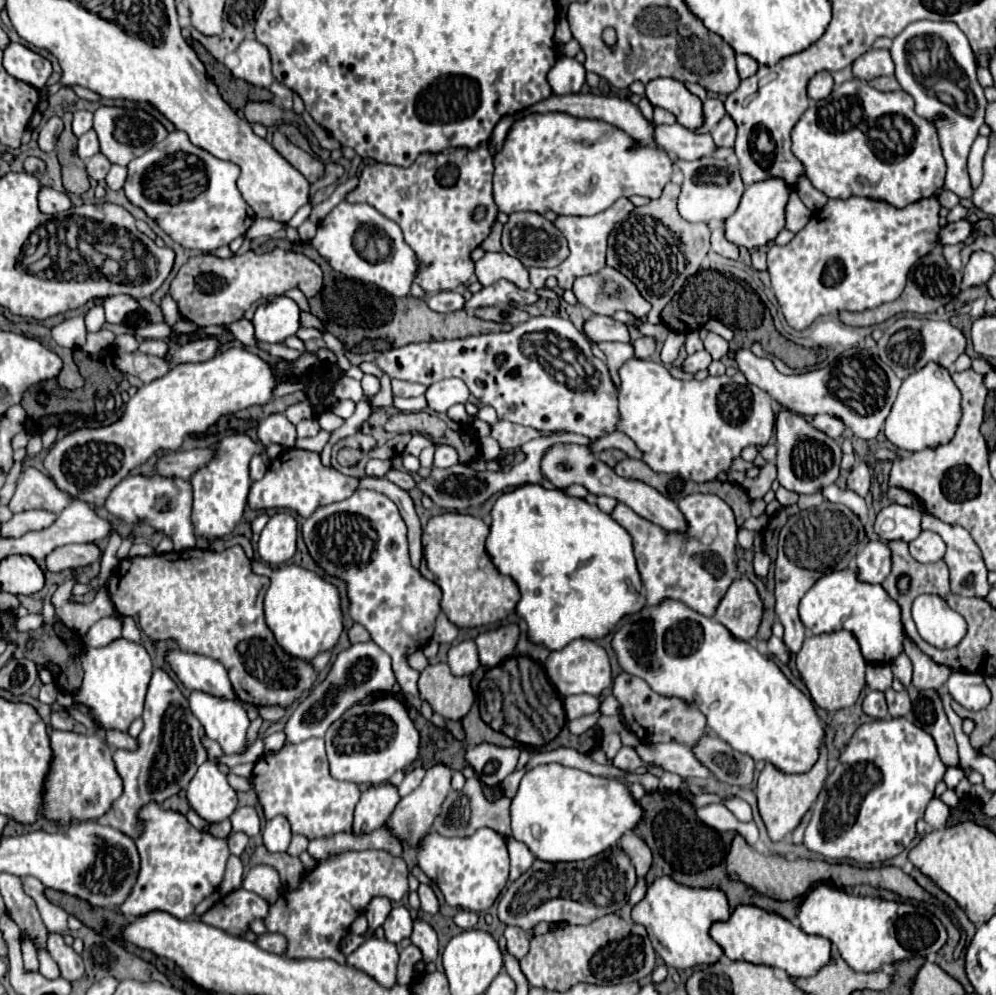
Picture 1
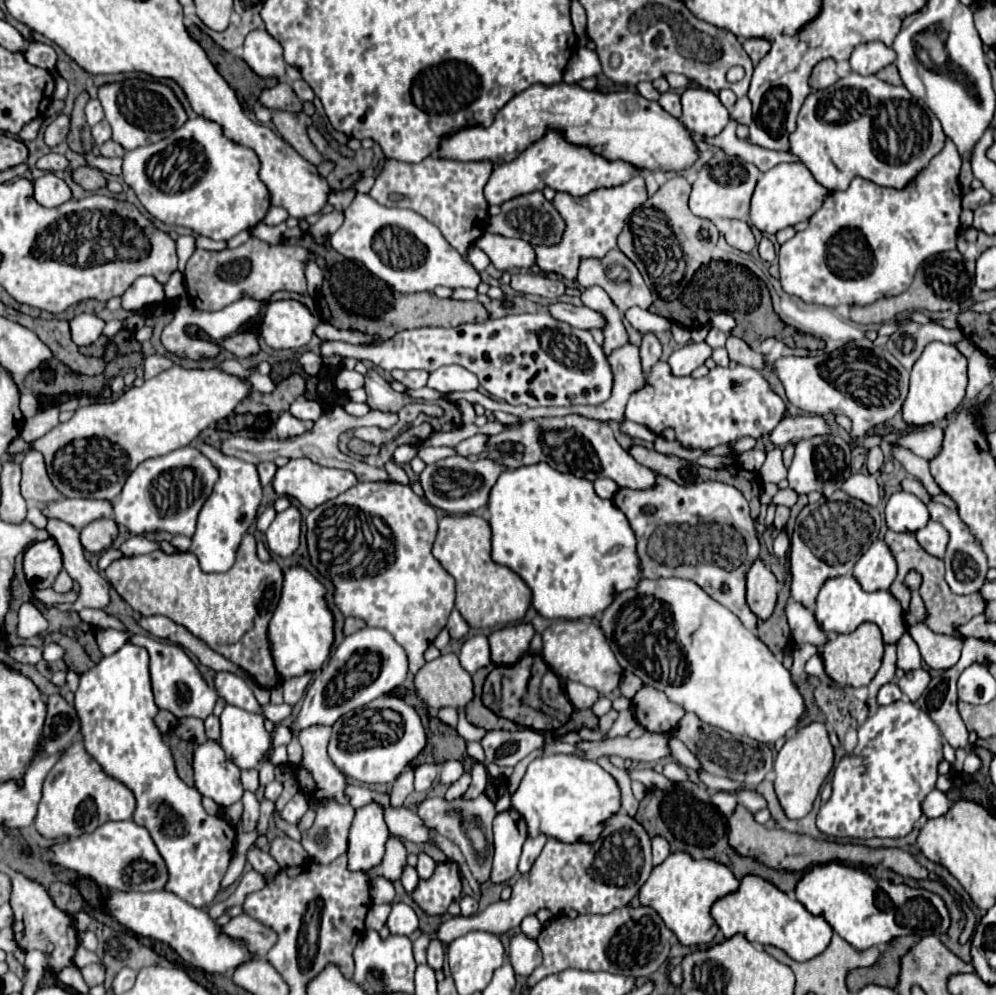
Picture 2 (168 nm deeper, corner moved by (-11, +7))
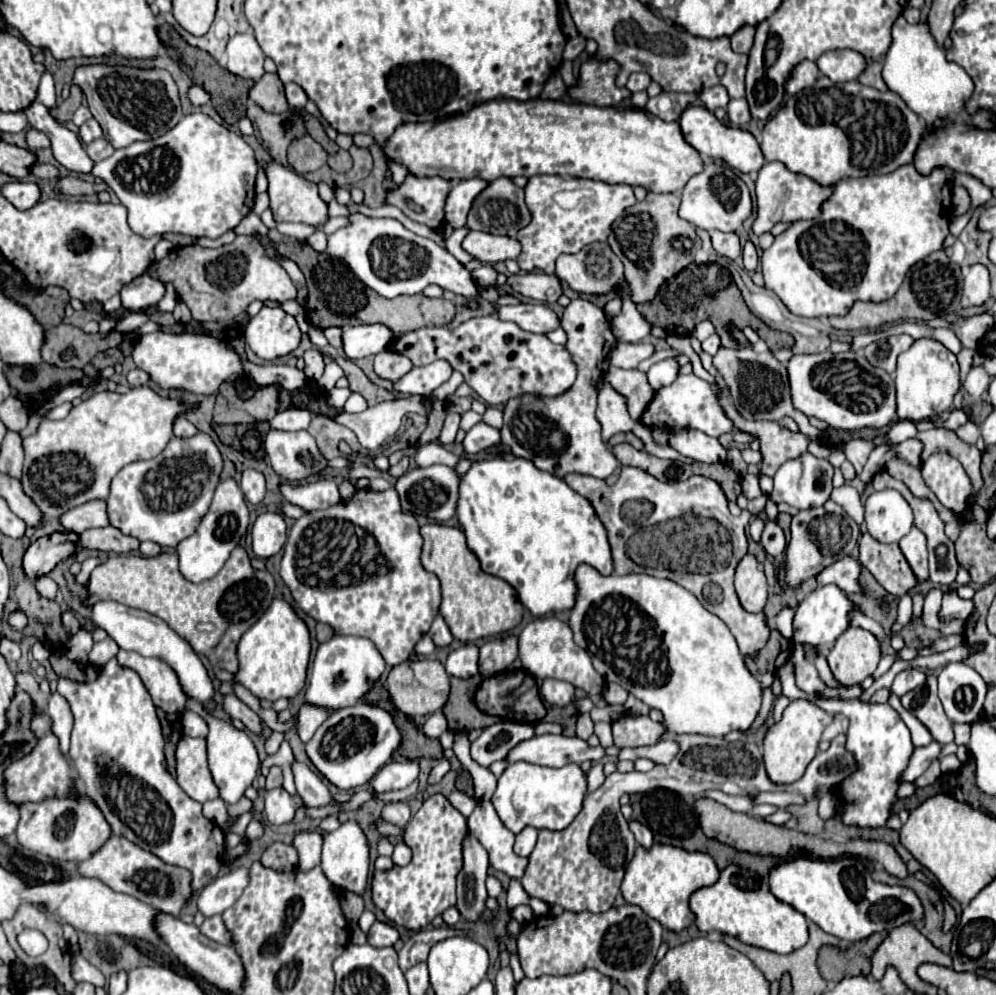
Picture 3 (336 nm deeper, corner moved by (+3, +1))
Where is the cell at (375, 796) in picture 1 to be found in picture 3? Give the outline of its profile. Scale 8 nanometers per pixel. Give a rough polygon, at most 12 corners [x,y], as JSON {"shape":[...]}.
{"shape":[[357,821],[325,835],[321,869],[345,891],[363,895],[369,839]]}

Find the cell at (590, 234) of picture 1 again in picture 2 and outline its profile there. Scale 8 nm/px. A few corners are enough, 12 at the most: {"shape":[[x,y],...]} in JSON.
{"shape":[[643,175],[585,197],[557,191],[565,219],[537,267],[577,277],[583,257],[617,245],[627,217],[647,201]]}

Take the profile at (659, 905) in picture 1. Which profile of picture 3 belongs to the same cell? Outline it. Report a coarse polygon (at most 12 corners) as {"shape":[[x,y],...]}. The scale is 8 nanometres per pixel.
{"shape":[[637,847],[621,893],[665,929],[695,923],[689,897],[715,885],[707,853]]}

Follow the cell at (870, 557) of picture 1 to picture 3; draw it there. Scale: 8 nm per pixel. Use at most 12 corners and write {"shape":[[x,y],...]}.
{"shape":[[843,557],[817,575],[845,593],[863,593],[861,563]]}

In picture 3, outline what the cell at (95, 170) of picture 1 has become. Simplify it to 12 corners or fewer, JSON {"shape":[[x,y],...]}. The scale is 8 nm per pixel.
{"shape":[[105,139],[91,141],[85,151],[97,163],[115,149]]}

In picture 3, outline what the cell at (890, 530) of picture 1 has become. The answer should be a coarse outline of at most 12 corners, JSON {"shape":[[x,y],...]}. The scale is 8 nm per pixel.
{"shape":[[901,493],[867,497],[865,523],[877,541],[897,543],[913,527]]}

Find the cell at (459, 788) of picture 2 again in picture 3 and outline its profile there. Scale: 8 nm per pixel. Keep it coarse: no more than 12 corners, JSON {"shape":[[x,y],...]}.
{"shape":[[431,795],[405,827],[407,867],[373,901],[421,931],[455,905],[467,819]]}

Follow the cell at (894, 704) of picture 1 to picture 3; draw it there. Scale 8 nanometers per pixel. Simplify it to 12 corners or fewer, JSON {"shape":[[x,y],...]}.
{"shape":[[919,669],[901,671],[891,691],[903,697],[925,681]]}

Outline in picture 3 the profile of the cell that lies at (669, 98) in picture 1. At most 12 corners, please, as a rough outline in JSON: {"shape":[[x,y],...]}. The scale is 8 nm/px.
{"shape":[[709,109],[679,117],[685,141],[743,173],[765,163],[751,133],[725,127]]}

